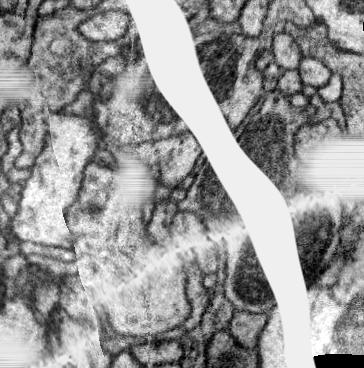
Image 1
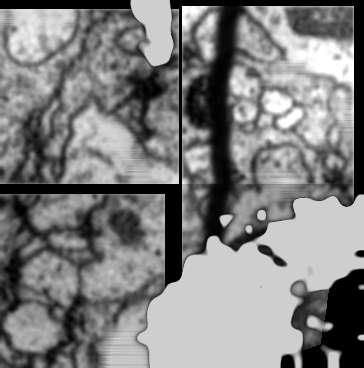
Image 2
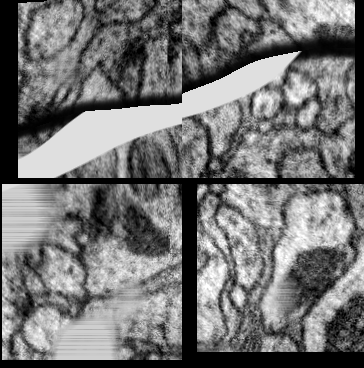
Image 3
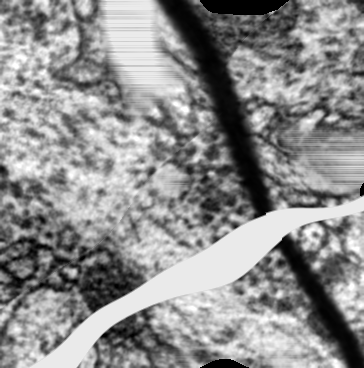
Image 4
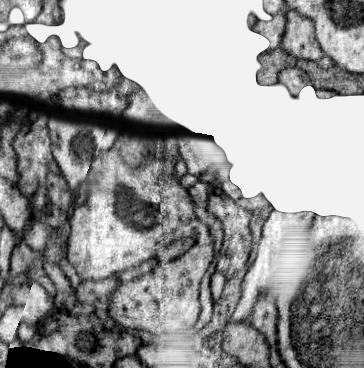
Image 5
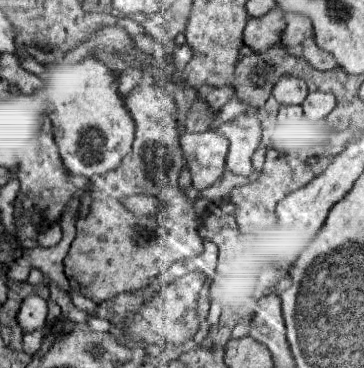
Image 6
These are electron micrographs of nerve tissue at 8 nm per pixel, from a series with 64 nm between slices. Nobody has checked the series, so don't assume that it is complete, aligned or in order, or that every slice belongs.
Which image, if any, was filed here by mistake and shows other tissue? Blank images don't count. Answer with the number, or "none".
4

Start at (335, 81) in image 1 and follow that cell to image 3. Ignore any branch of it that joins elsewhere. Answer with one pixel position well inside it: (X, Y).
(307, 117)

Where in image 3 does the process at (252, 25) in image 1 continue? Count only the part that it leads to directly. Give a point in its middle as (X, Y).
(229, 35)

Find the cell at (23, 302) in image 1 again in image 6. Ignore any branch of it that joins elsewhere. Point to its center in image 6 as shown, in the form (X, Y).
(32, 317)

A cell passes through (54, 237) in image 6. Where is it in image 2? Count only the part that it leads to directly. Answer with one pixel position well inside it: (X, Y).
(53, 274)

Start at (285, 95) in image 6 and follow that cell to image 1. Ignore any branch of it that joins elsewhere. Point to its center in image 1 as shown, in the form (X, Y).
(287, 54)

